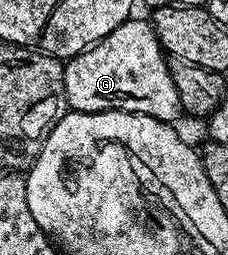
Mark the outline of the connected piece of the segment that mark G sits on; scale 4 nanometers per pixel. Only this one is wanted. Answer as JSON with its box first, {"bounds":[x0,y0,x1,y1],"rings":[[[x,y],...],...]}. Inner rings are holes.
{"bounds":[64,18,183,124],"rings":[[[145,18],[127,19],[93,47],[65,60],[64,93],[71,111],[131,111],[169,124],[183,114],[168,56],[162,50],[154,26]]]}

